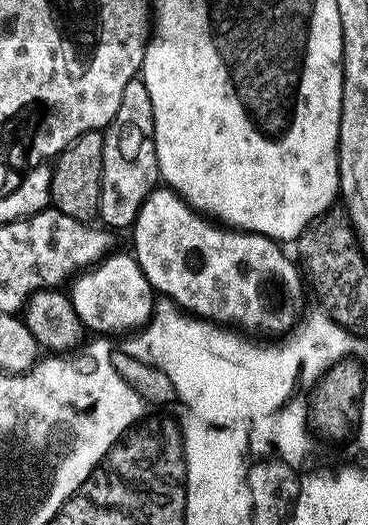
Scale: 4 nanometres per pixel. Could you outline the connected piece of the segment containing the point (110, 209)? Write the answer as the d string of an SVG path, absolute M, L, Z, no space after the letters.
M140 77L131 80L127 88L123 88L123 100L119 100L119 112L103 131L103 184L101 185L100 221L106 227L132 227L139 216L143 204L150 194L159 186L157 168L157 152L153 139L153 109L151 108L151 92L147 92L147 84Z

